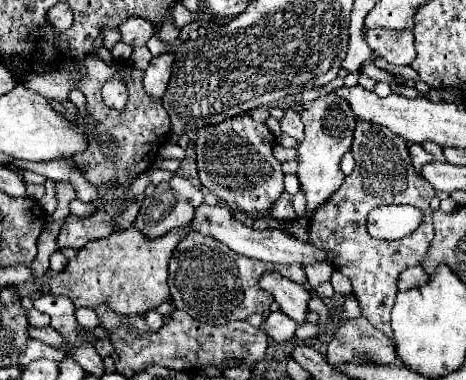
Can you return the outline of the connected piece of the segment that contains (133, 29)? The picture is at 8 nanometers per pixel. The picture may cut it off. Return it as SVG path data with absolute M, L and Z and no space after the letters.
M128 18L126 22L122 22L120 32L122 32L122 42L136 48L136 46L144 46L154 36L156 28L154 28L154 24L150 20Z

